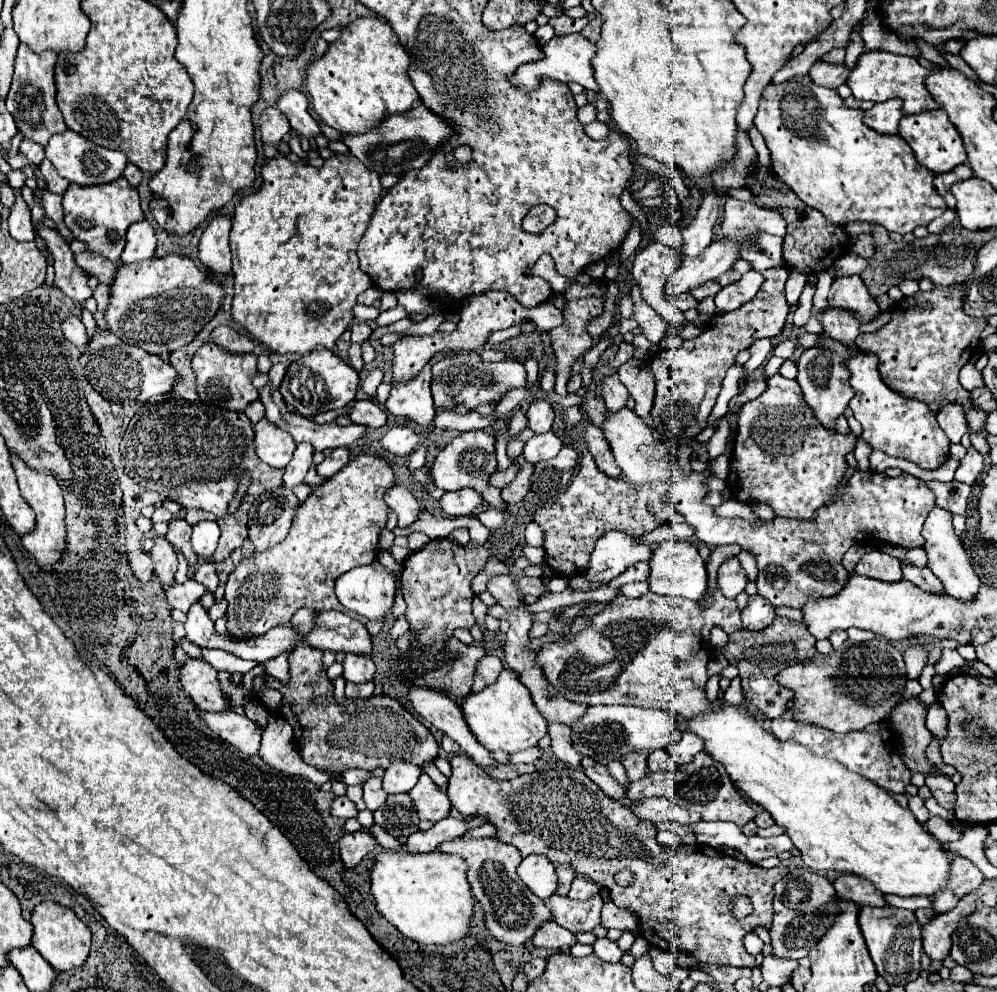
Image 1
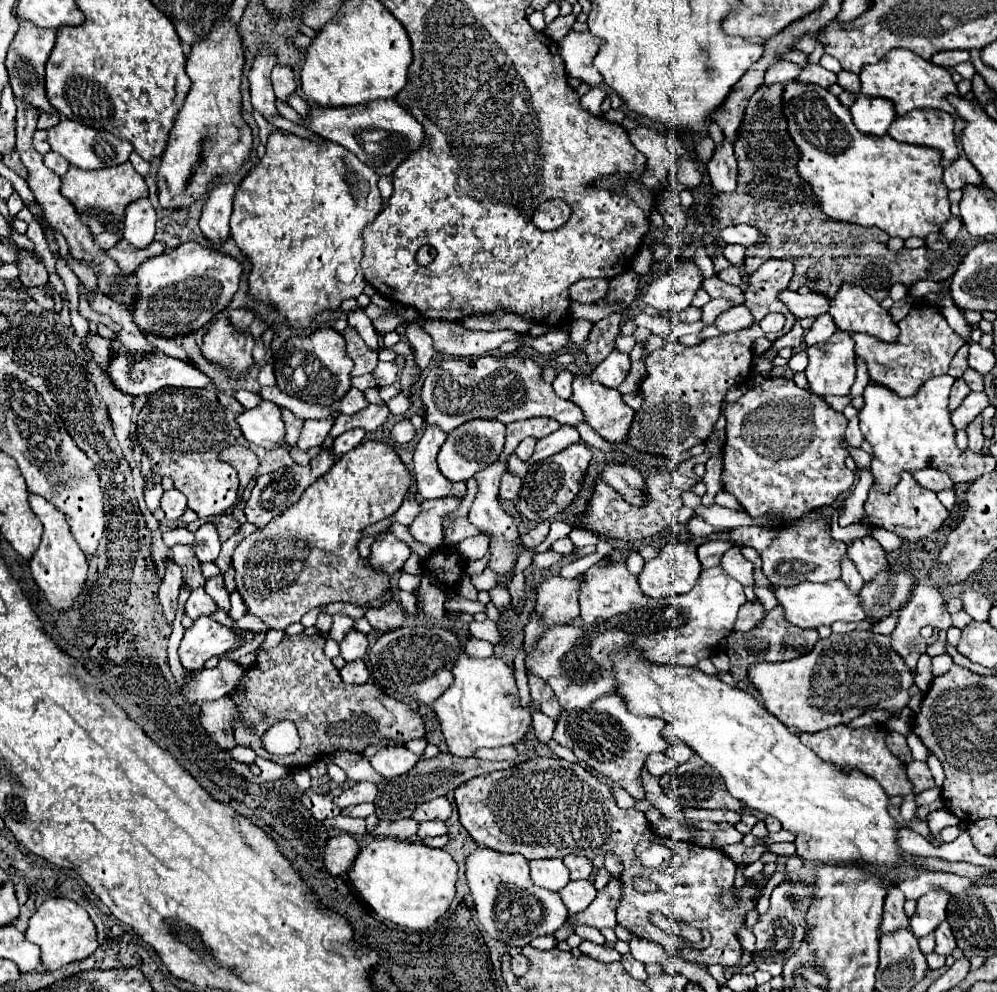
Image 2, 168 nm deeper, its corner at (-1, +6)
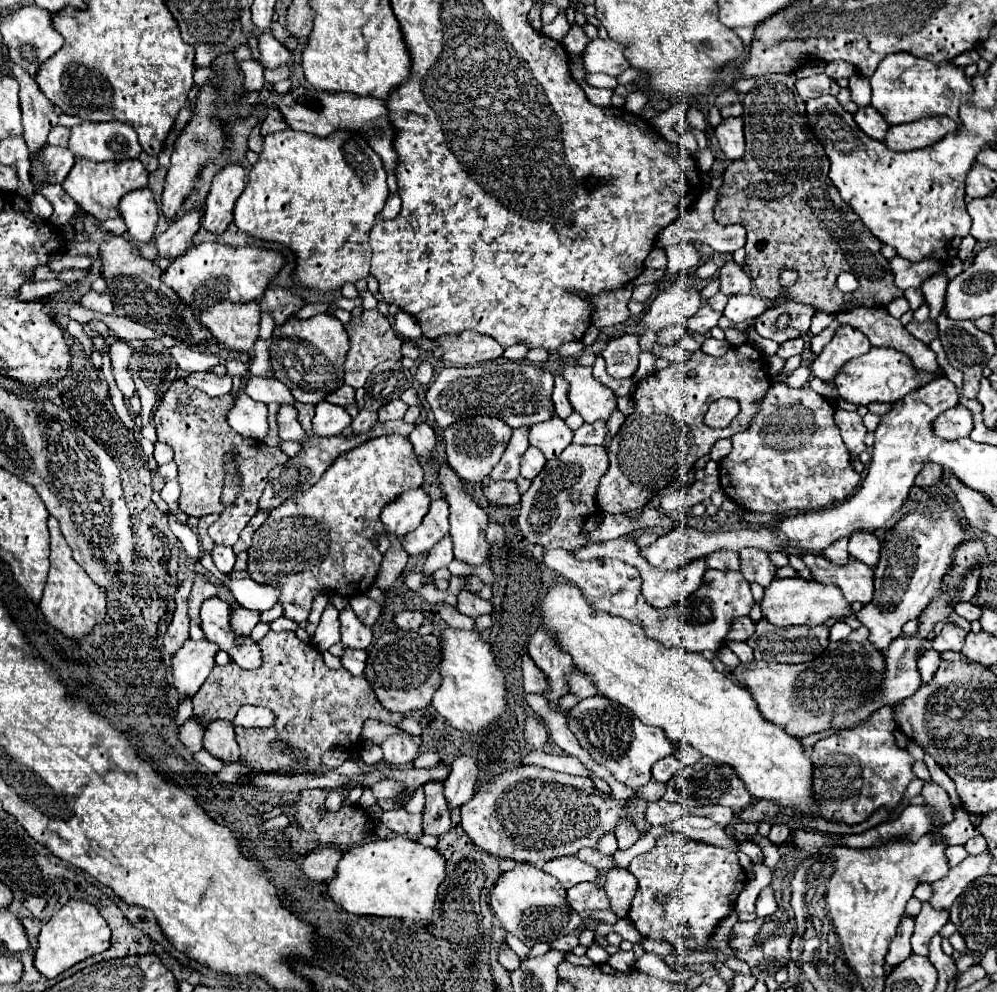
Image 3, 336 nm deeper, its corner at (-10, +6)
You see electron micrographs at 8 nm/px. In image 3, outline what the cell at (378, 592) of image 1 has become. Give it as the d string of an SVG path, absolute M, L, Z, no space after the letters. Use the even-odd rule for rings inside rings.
M421 487L397 495L381 511L381 521L387 533L397 533L401 537L403 533L415 529L429 511L429 503L431 499Z

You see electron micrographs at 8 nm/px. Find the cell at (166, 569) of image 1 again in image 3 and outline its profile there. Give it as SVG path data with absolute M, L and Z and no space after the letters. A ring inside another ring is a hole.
M185 579L183 585L179 585L177 595L175 595L175 613L173 613L173 621L165 633L165 651L169 655L175 655L175 651L181 649L181 645L189 639L189 615L187 615L187 599L191 593L191 579Z

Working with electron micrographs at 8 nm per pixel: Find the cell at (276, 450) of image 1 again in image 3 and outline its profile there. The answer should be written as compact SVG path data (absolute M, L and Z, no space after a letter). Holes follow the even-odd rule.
M243 389L237 393L233 407L227 413L227 423L243 437L261 441L267 433L267 405L253 401Z

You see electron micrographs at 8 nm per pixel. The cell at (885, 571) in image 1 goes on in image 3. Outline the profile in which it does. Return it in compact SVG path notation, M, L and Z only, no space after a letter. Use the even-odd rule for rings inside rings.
M853 533L849 537L849 555L863 561L869 567L879 563L879 539L873 533Z

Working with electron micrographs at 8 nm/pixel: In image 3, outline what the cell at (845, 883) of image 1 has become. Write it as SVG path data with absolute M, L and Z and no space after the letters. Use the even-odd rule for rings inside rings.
M903 917L903 921L899 923L897 935L889 941L889 951L885 955L885 975L889 975L899 963L903 963L909 955L911 955L911 933L915 927L915 919L913 917Z

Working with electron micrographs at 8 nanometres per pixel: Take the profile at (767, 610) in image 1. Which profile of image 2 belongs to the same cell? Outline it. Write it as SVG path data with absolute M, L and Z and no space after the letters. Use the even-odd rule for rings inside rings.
M758 599L746 601L738 611L734 631L750 631L752 627L756 627L756 623L760 623L764 619L764 615L766 615L766 611Z

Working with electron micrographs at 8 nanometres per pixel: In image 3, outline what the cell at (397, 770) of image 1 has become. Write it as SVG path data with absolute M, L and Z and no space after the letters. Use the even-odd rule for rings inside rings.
M407 733L387 737L381 743L381 749L383 749L383 761L395 767L405 767L413 763L415 757L419 755L419 745L413 739L409 739Z

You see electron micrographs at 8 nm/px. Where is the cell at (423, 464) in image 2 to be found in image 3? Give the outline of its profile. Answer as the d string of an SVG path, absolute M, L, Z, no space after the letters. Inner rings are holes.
M443 465L437 475L439 475L441 487L443 487L445 495L447 495L447 503L451 507L451 515L449 515L451 527L449 527L447 535L451 537L451 543L453 543L453 555L455 555L457 561L463 561L463 563L467 563L471 567L479 567L479 565L483 565L489 559L489 553L487 553L489 551L489 543L485 539L487 513L477 503L473 503L471 495L463 489L461 479L451 471L451 467Z

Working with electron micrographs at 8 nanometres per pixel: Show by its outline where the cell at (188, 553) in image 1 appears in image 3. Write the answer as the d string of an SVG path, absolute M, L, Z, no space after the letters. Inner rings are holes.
M195 577L195 583L193 583L193 589L191 589L191 597L189 597L189 617L197 621L199 619L201 603L211 599L211 597L217 597L217 587L209 585L201 577Z

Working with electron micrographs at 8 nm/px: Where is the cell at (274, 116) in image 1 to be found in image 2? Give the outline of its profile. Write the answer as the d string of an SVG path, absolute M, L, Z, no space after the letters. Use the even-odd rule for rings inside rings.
M262 49L258 51L258 57L248 73L250 89L252 89L252 107L268 119L282 117L276 109L276 95L270 81L270 71L274 65L276 65L274 53L268 49Z

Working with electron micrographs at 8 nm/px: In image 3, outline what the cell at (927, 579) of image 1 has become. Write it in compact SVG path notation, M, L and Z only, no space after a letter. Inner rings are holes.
M961 603L957 607L957 613L959 613L959 617L963 617L963 619L967 619L971 623L971 621L981 617L981 607L975 607L975 611L973 611L973 603Z

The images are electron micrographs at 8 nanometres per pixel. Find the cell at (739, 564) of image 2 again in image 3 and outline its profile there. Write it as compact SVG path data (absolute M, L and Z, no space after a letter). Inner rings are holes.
M743 549L741 573L749 583L759 583L761 587L767 587L773 581L777 567L771 563L769 553L761 549Z

